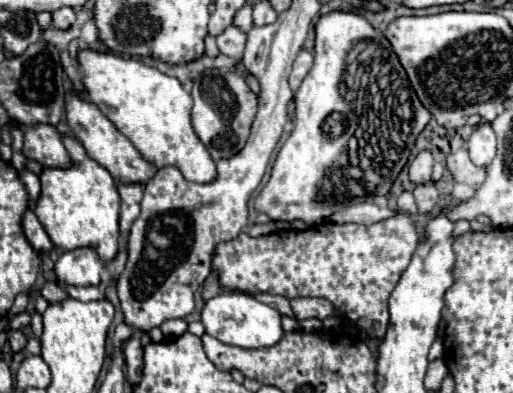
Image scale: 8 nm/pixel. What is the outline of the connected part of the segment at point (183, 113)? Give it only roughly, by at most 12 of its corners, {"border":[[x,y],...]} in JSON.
{"border":[[78,51],[90,101],[158,169],[208,183],[216,163],[176,77]]}

